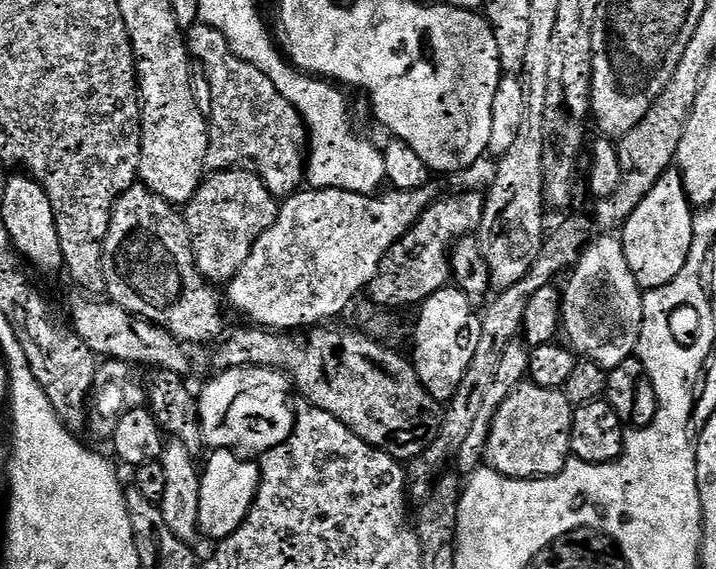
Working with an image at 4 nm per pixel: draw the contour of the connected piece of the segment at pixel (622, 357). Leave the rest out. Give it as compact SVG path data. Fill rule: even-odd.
M604 234L596 245L593 243L581 255L579 264L571 273L568 309L564 312L571 347L581 357L605 370L615 370L637 355L645 321L646 296L628 264L625 241L615 240L612 236L615 235Z

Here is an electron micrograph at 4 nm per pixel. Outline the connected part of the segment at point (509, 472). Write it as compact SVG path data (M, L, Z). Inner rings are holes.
M531 382L521 383L513 392L516 393L507 397L503 408L499 411L496 423L491 427L492 438L488 446L488 456L492 459L489 460L491 467L495 468L500 475L509 476L515 480L544 480L547 476L557 476L567 468L569 459L573 455L572 433L577 413L573 401L567 391L543 388Z

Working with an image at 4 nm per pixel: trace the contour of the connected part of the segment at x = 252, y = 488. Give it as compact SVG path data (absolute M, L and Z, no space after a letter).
M215 449L210 455L210 461L201 473L200 530L214 540L222 541L233 536L248 520L261 489L262 470L255 461L243 458L231 449Z

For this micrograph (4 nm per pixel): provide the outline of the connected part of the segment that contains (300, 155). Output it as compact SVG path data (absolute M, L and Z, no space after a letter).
M236 54L236 56L224 56L216 64L216 77L211 77L210 87L213 97L218 98L218 108L220 104L220 128L224 132L228 132L228 140L232 144L237 144L236 152L244 160L253 160L256 163L254 166L255 171L258 173L259 178L264 181L265 187L269 193L282 196L281 198L288 198L293 195L305 183L306 180L306 161L304 162L304 156L306 160L306 153L310 148L310 135L309 130L306 127L304 117L301 116L300 111L292 105L286 98L282 96L278 86L274 84L262 70L258 70L250 62L246 62L243 55Z

